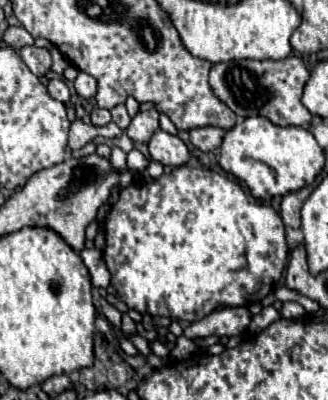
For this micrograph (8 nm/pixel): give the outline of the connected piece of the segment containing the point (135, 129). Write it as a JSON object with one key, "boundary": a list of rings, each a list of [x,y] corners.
{"boundary":[[[150,108],[150,110],[146,110],[146,112],[138,112],[134,118],[132,118],[132,122],[130,122],[130,126],[126,128],[126,134],[134,140],[134,142],[148,142],[150,140],[150,136],[156,132],[160,128],[160,124],[158,124],[158,110],[156,108]]]}

